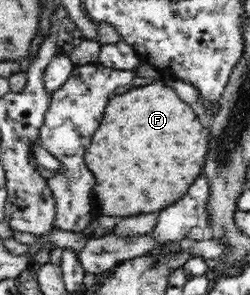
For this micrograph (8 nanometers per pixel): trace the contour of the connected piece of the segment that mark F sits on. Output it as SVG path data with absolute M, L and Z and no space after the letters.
M157 80L153 85L131 89L123 95L117 95L109 101L105 111L105 123L93 135L89 145L89 163L91 171L97 175L97 191L100 214L125 218L144 213L159 213L165 207L170 207L181 195L189 189L195 177L203 171L203 157L207 155L209 133L193 113L193 109L183 103L165 81Z

